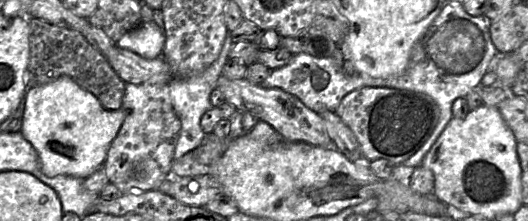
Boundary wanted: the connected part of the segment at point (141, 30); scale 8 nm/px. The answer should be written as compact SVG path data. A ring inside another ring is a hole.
M154 20L142 22L135 29L126 32L116 42L119 47L133 51L147 59L164 56L165 43L165 26L162 30Z

